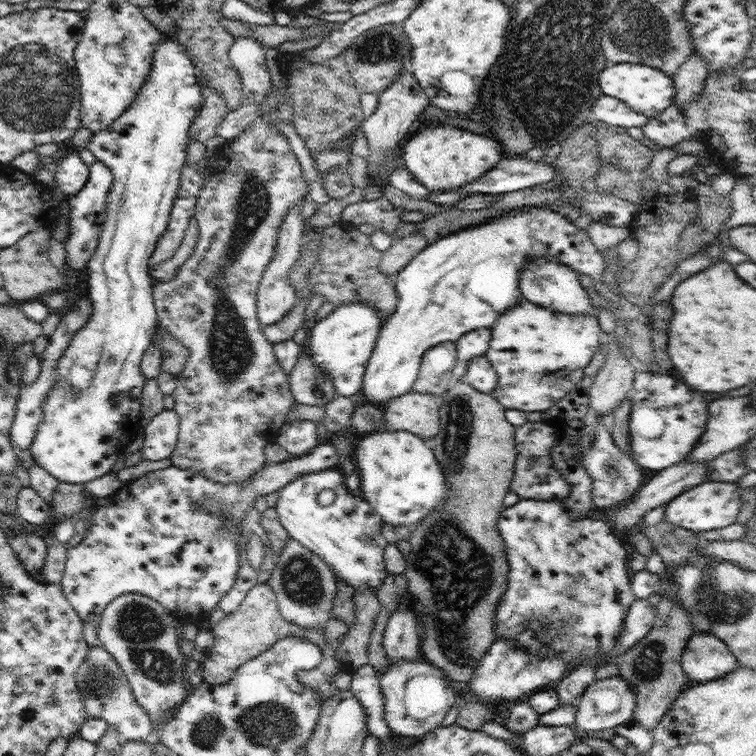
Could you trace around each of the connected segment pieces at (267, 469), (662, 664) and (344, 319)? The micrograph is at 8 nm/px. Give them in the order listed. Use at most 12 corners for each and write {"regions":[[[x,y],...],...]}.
{"regions":[[[338,458],[228,485],[173,464],[92,509],[60,584],[83,624],[126,592],[201,623],[255,499]],[[666,596],[650,632],[620,656],[651,733],[691,684],[690,612]],[[370,303],[334,307],[310,334],[337,396],[362,391],[382,328]]]}

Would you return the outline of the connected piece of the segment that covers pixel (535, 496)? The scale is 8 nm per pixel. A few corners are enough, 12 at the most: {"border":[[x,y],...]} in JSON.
{"border":[[515,427],[517,458],[510,492],[561,501],[570,484],[552,468],[555,428]]}

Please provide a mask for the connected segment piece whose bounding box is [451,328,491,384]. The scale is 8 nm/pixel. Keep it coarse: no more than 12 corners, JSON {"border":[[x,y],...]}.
{"border":[[474,329],[456,341],[452,384],[464,379],[470,359],[486,354],[491,329]]}

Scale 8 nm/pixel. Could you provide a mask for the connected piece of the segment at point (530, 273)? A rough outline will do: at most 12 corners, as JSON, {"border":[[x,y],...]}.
{"border":[[550,257],[528,259],[525,299],[554,311],[594,311],[579,274]]}

